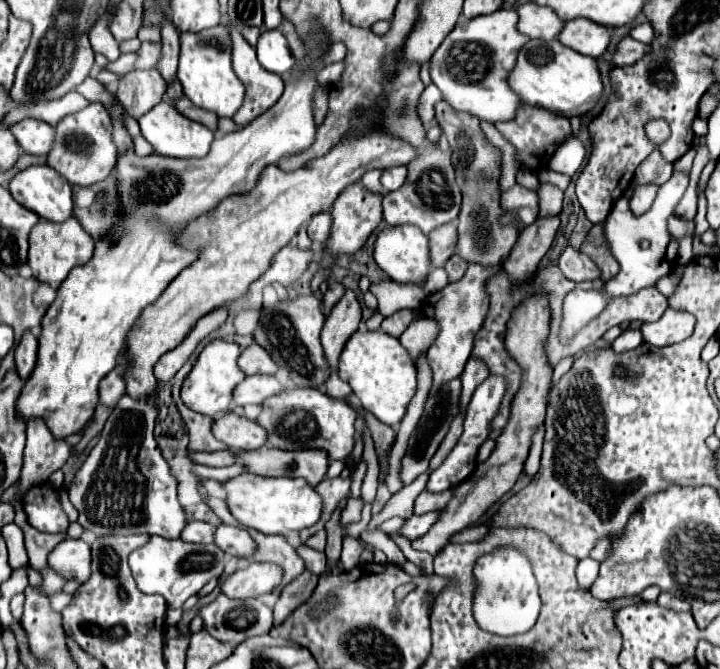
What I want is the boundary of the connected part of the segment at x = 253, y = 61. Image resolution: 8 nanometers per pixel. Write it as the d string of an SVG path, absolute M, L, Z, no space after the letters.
M229 26L233 38L233 70L245 86L245 100L239 112L233 114L233 120L241 126L249 124L253 118L269 110L283 94L283 80L277 74L271 74L259 66L255 48Z

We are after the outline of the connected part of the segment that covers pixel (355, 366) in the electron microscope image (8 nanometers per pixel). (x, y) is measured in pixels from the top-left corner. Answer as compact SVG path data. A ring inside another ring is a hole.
M357 330L351 334L339 358L339 378L351 386L361 406L387 426L401 422L407 412L407 404L417 390L417 370L409 352L399 344L397 338L385 334L383 330Z

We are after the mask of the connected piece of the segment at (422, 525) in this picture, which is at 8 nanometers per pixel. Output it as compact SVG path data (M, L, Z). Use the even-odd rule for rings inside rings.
M429 512L429 514L423 514L423 516L411 516L411 518L407 518L405 520L405 524L403 524L403 528L397 532L399 536L405 536L407 540L417 540L419 536L423 536L429 528L431 528L431 524L435 522L435 518L439 516L439 512Z

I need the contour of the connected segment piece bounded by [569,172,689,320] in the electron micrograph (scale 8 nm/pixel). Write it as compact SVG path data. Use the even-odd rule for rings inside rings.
M675 172L671 176L671 180L665 182L659 188L659 194L657 194L653 206L643 216L639 216L639 218L631 214L631 210L629 210L629 198L627 196L623 196L613 206L611 214L605 220L605 236L607 236L607 242L611 246L613 256L621 264L621 270L619 270L619 274L615 278L611 278L605 284L607 294L605 292L603 294L601 292L591 294L591 292L585 292L585 290L573 290L569 294L569 296L585 296L585 320L589 318L589 314L599 314L603 310L603 306L607 304L605 300L609 296L629 296L629 294L635 294L635 292L639 292L643 288L653 286L661 276L667 276L671 272L671 262L677 258L679 242L669 234L669 230L667 230L667 218L673 214L673 208L677 206L677 202L681 200L683 192L687 190L687 184L689 184L689 176ZM641 240L649 240L651 246L647 250L643 250L639 246Z

